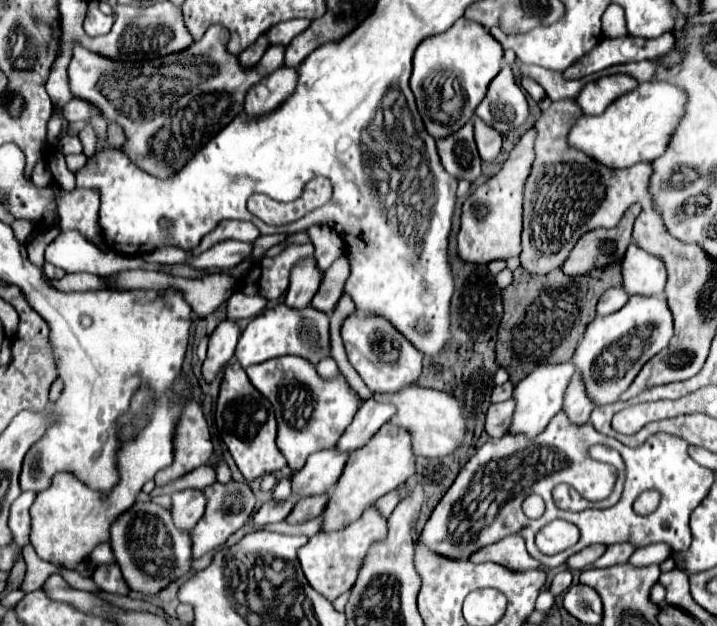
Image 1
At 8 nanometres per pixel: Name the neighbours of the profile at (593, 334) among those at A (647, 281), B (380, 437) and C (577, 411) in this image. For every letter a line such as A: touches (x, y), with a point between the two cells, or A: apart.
A: touches (646, 295)
B: apart
C: touches (586, 387)

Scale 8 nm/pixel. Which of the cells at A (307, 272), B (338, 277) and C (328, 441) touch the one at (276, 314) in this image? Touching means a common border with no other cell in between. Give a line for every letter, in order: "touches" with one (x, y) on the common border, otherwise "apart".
A: touches (293, 308)
B: touches (320, 310)
C: touches (282, 356)

